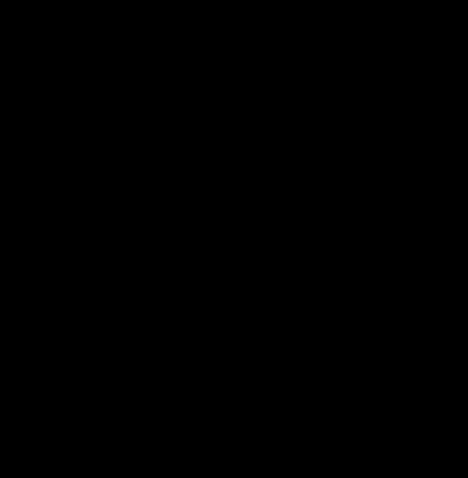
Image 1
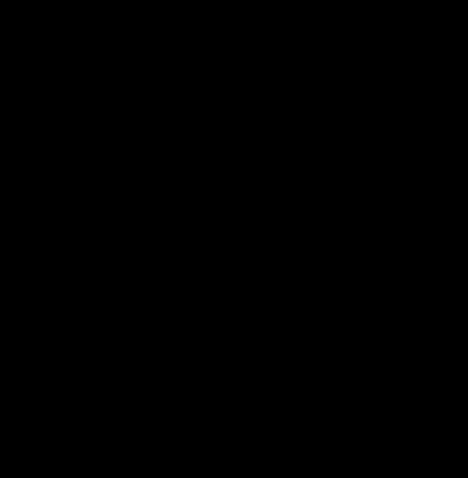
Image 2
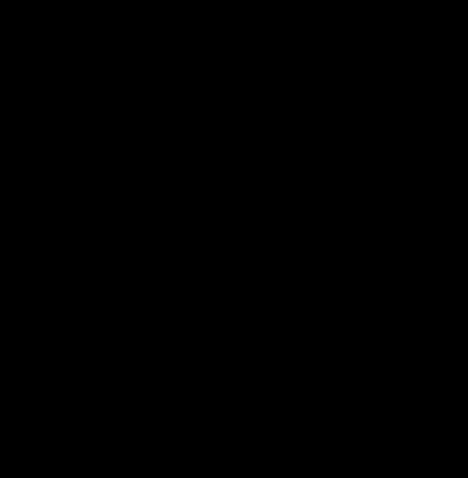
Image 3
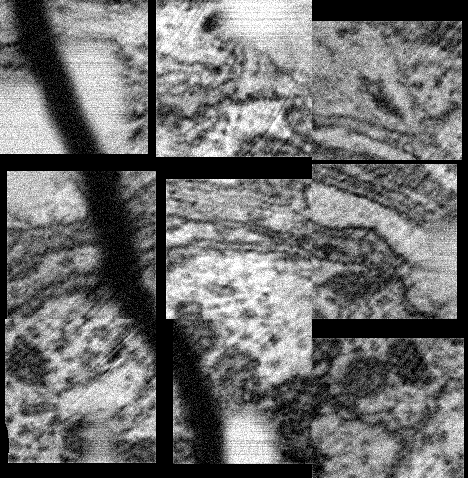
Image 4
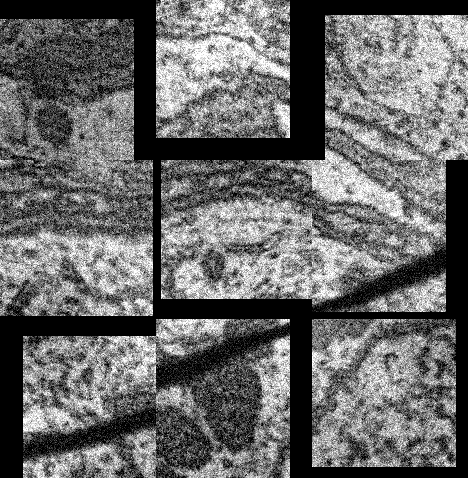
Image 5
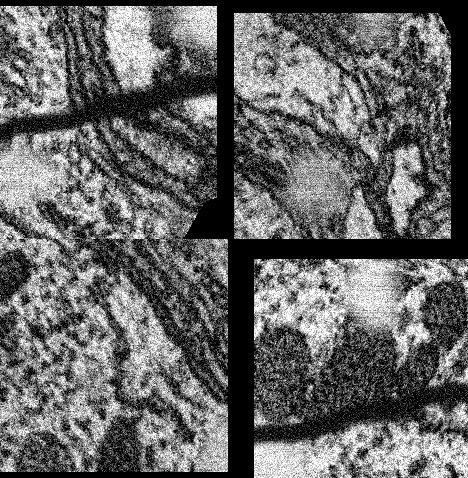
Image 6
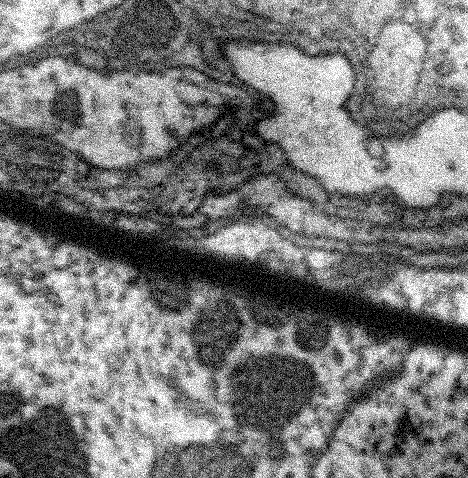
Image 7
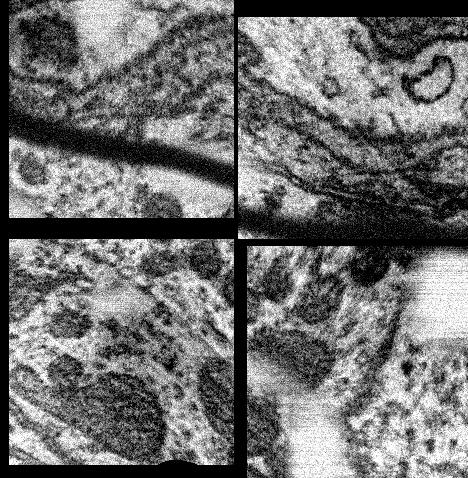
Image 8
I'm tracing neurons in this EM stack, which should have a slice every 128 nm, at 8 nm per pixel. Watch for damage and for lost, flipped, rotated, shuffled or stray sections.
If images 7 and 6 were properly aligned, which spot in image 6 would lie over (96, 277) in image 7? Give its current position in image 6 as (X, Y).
(77, 385)

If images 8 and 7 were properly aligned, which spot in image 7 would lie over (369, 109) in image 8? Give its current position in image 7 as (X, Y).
(361, 147)

